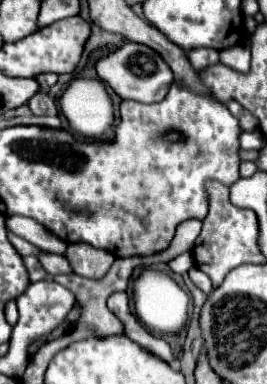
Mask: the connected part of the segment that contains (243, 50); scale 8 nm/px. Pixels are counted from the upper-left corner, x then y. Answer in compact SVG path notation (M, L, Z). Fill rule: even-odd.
M240 42L240 44L234 44L230 48L224 48L220 52L220 62L224 62L226 66L232 66L238 72L248 72L248 68L250 68L250 44Z

